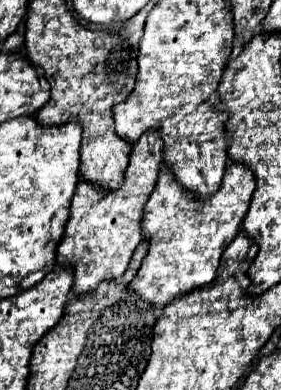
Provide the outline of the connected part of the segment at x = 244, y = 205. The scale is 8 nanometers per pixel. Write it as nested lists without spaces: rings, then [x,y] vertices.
[[[232,161],[220,189],[202,201],[190,195],[190,191],[174,179],[174,173],[162,165],[156,189],[144,207],[142,221],[144,237],[150,239],[150,251],[130,283],[130,289],[154,305],[168,305],[176,297],[210,283],[216,277],[224,249],[240,231],[254,189],[256,177],[252,169],[240,161]]]

